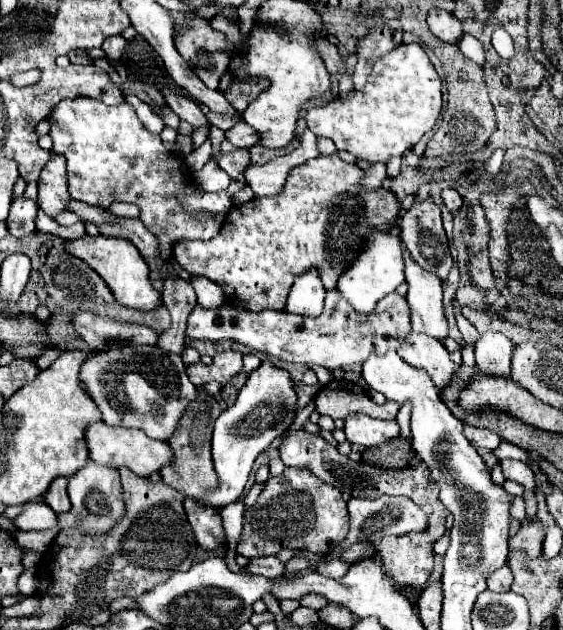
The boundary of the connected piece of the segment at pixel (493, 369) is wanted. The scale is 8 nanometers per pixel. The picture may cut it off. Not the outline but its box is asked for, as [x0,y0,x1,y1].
[475,332,513,378]

